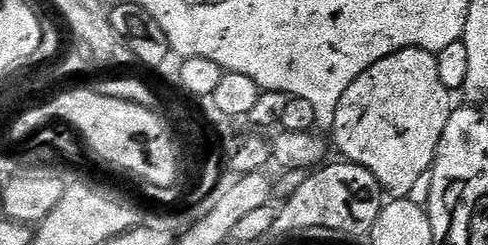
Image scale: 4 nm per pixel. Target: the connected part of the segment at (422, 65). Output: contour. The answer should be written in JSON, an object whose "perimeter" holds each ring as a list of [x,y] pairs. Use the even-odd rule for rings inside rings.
{"perimeter":[[[407,47],[398,53],[390,53],[390,57],[382,57],[382,61],[374,61],[366,73],[342,93],[342,101],[338,101],[338,113],[334,113],[334,125],[330,132],[331,142],[341,151],[343,158],[349,163],[357,163],[368,167],[374,177],[384,186],[385,192],[392,197],[408,197],[416,186],[425,182],[432,170],[432,163],[438,153],[438,141],[442,141],[442,133],[446,133],[446,121],[450,121],[454,110],[453,92],[442,85],[442,76],[438,73],[438,61],[435,54],[421,47]]]}

